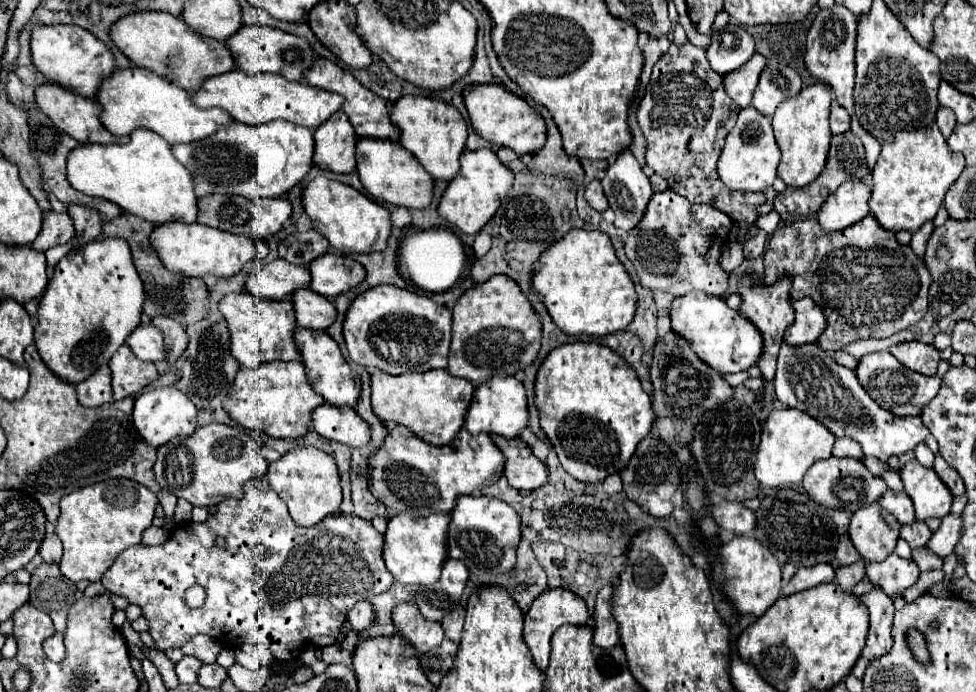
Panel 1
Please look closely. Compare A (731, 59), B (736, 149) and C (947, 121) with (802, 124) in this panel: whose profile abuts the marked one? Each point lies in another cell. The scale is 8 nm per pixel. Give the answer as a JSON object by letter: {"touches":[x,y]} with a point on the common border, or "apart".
{"A":"apart","B":{"touches":[778,146]},"C":"apart"}

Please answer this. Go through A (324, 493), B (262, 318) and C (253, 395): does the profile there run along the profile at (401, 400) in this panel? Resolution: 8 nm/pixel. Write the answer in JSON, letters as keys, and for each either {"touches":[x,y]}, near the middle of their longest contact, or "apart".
{"A":"apart","B":"apart","C":"apart"}

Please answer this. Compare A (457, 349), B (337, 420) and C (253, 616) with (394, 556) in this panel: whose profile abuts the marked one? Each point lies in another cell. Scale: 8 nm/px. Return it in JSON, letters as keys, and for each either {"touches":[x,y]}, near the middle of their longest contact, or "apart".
{"A":"apart","B":"apart","C":{"touches":[384,560]}}

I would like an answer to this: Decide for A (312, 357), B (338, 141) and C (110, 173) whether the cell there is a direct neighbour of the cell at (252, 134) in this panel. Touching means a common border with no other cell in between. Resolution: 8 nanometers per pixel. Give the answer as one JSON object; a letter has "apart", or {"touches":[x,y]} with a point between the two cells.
{"A":"apart","B":{"touches":[314,147]},"C":{"touches":[186,169]}}

